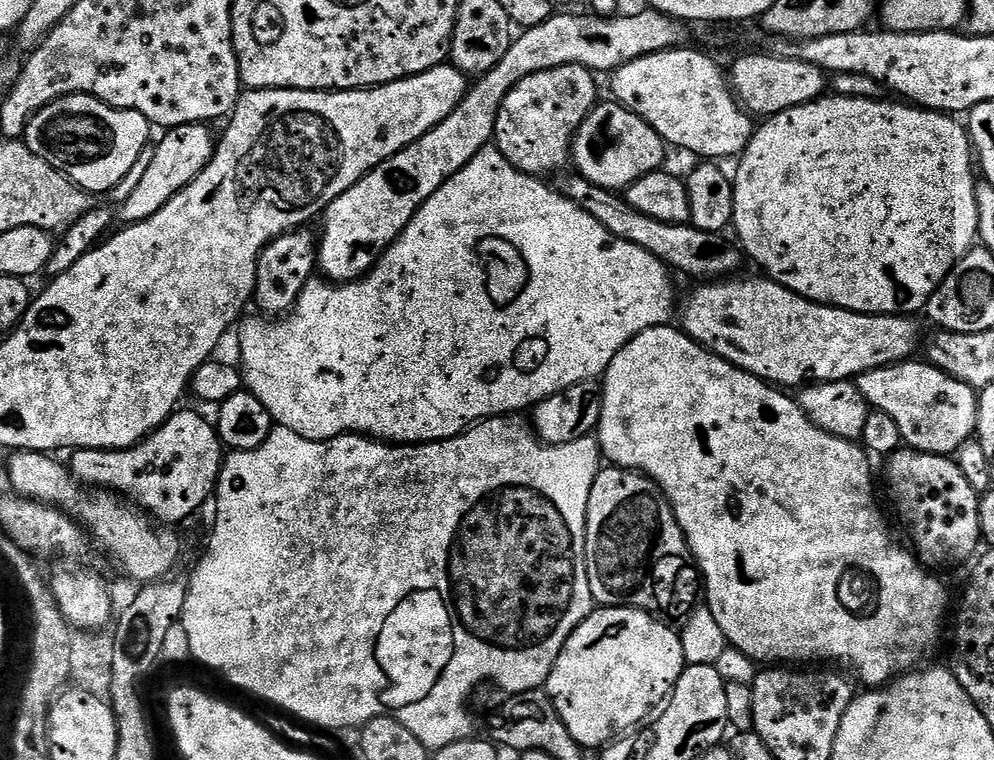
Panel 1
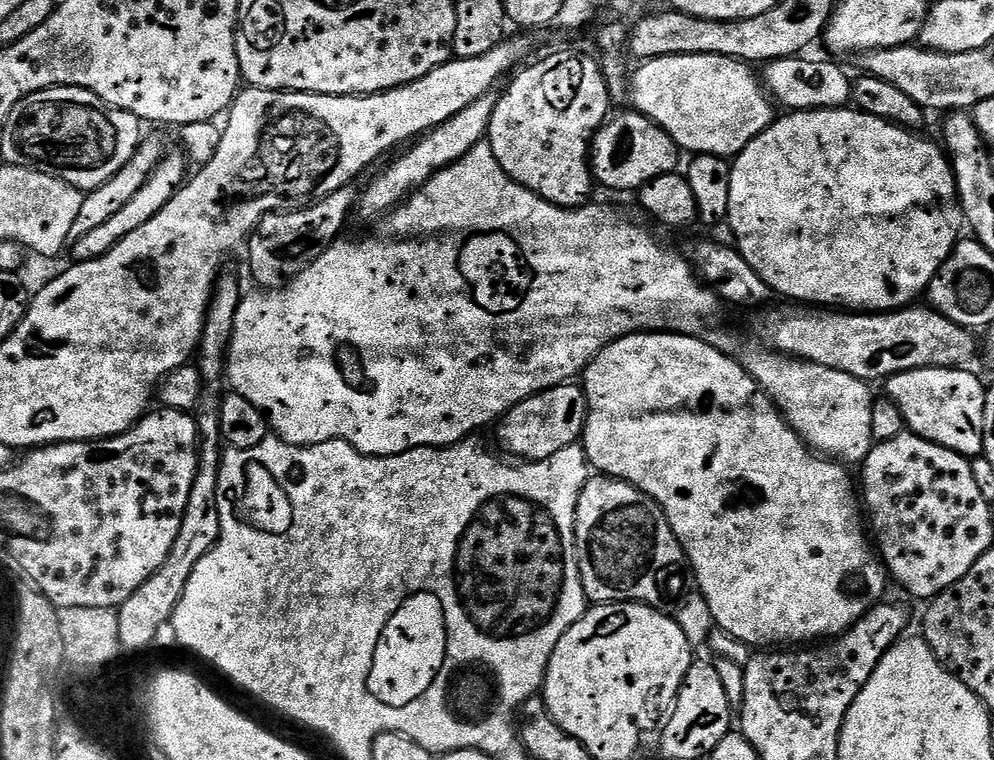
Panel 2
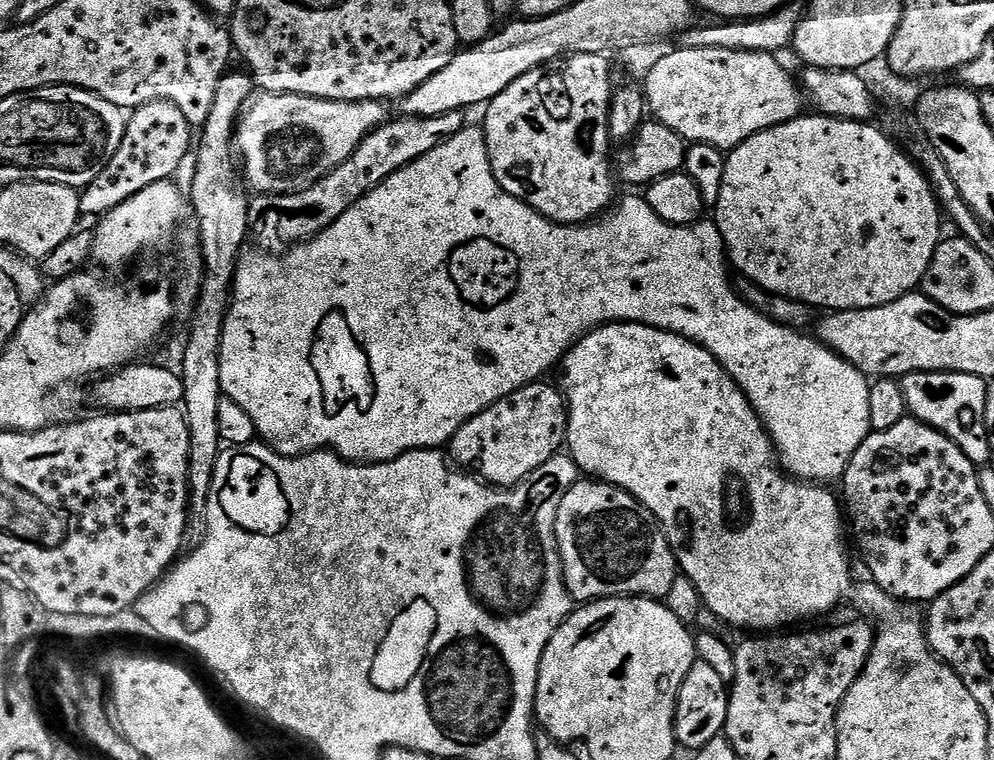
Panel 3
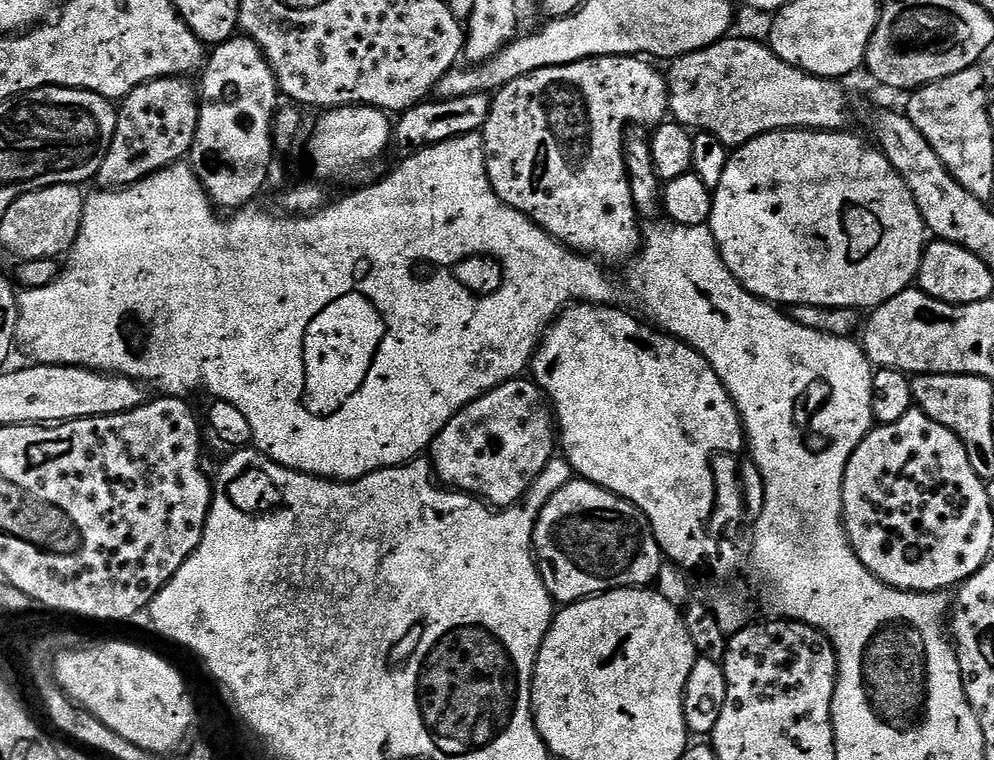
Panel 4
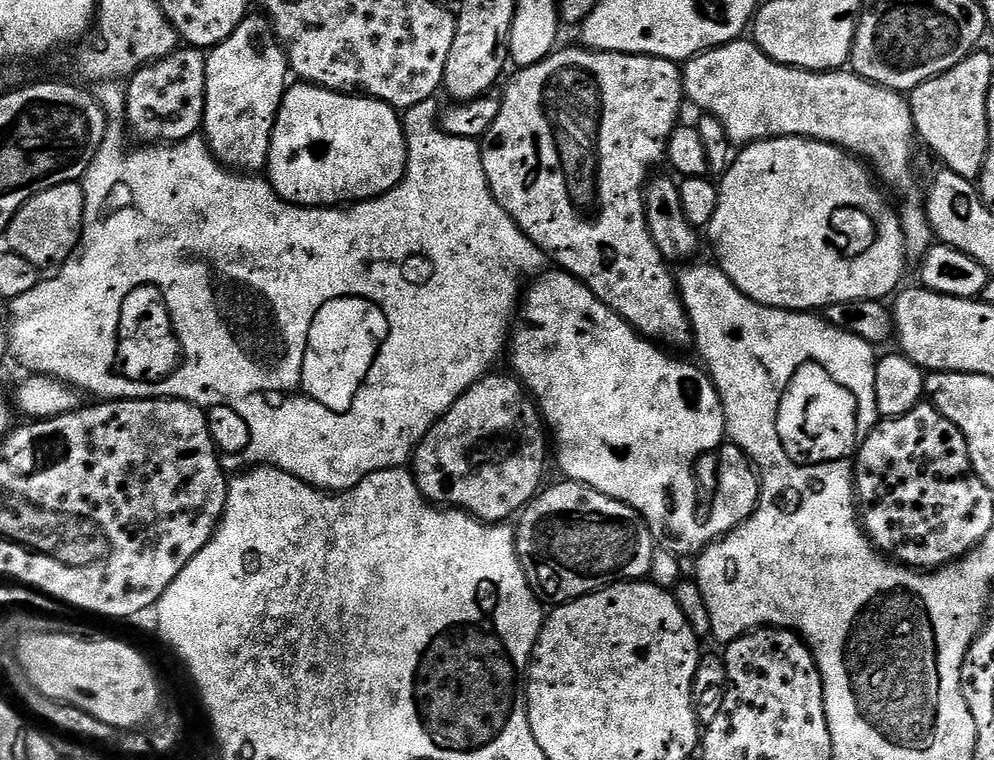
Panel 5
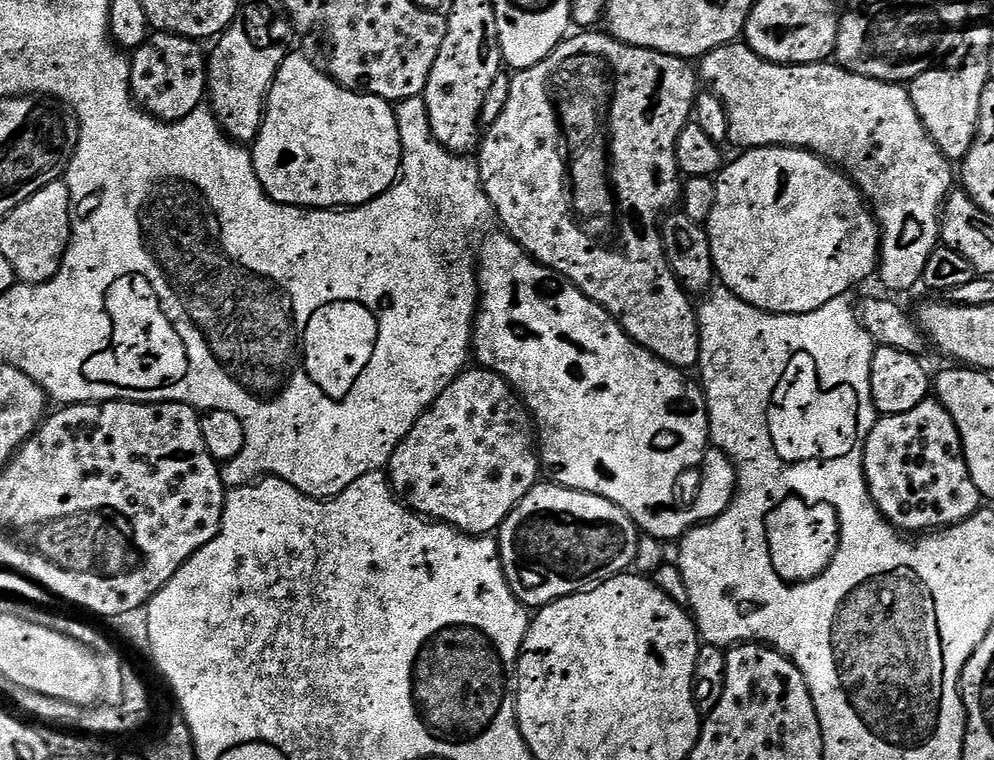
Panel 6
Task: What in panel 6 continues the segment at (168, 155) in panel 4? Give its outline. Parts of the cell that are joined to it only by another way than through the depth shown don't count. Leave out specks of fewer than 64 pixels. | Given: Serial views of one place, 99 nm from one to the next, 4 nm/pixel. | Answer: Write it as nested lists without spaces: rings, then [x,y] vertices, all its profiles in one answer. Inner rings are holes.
[[[153,31],[131,53],[130,86],[132,99],[156,120],[186,118],[205,103],[208,91],[208,61],[197,41],[173,32]]]

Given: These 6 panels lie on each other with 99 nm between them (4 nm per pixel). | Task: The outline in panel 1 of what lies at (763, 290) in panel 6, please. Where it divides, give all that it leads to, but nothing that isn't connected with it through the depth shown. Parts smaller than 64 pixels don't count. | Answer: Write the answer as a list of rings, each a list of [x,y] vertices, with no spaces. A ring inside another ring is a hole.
[[[828,94],[819,100],[811,100],[808,104],[802,106],[794,106],[787,108],[784,112],[779,112],[776,116],[769,116],[763,121],[764,124],[755,129],[750,138],[750,142],[744,147],[742,155],[739,157],[736,172],[734,171],[734,179],[732,181],[732,189],[734,190],[734,214],[732,215],[731,227],[736,228],[736,236],[739,247],[742,249],[743,255],[748,256],[757,264],[763,275],[769,280],[778,282],[786,290],[790,290],[794,294],[798,294],[802,298],[812,300],[816,304],[828,304],[832,308],[841,308],[842,310],[850,310],[851,312],[866,312],[877,316],[902,316],[905,314],[916,314],[916,312],[927,305],[928,300],[934,294],[934,290],[946,278],[946,274],[950,274],[950,270],[956,263],[963,258],[967,252],[973,248],[978,240],[978,204],[976,202],[976,180],[974,176],[974,153],[972,150],[972,142],[968,138],[968,134],[963,123],[960,124],[955,115],[946,112],[932,112],[928,108],[918,108],[911,102],[897,102],[892,98],[883,98],[879,100],[864,100],[862,97],[846,97],[837,94]]]

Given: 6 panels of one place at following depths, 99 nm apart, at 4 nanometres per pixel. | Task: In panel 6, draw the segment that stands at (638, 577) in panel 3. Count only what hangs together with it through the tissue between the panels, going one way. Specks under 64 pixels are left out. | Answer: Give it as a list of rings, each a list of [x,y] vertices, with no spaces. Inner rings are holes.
[[[538,482],[498,529],[500,561],[512,593],[525,608],[539,610],[555,600],[573,596],[575,592],[587,592],[610,578],[625,575],[633,567],[641,535],[626,510],[614,502],[595,496],[592,492],[579,492],[573,488],[563,488],[560,484]]]

